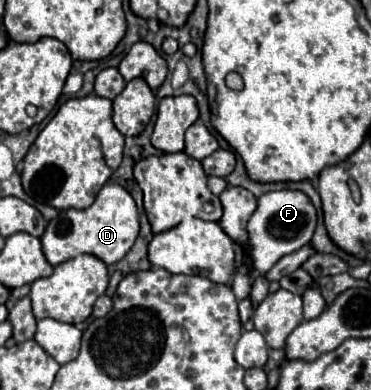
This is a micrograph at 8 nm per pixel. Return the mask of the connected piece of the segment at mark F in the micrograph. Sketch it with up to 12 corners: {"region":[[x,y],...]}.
{"region":[[301,190],[265,192],[247,224],[253,272],[237,300],[279,258],[309,244],[315,206]]}

